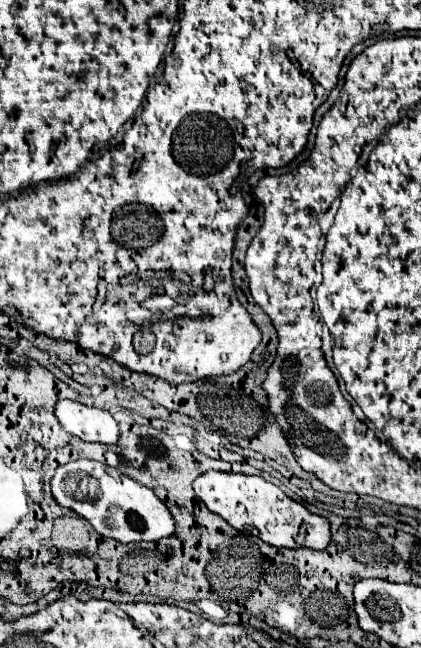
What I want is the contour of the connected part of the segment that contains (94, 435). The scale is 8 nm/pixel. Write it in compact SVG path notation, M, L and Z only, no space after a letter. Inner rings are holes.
M59 401L55 415L65 431L83 441L113 445L119 439L119 425L111 413L95 407L81 405L77 401Z

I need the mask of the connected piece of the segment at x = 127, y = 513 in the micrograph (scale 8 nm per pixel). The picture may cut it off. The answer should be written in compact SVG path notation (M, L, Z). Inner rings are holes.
M89 459L65 463L55 471L51 489L61 507L73 509L77 515L85 517L103 537L111 537L121 543L133 543L157 541L175 533L175 519L167 505L149 487L133 481L119 469L105 463Z

